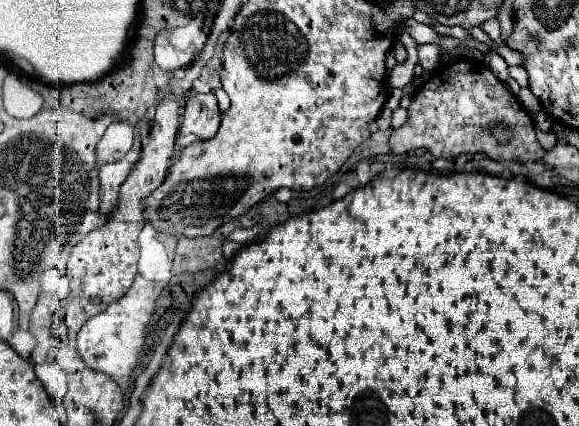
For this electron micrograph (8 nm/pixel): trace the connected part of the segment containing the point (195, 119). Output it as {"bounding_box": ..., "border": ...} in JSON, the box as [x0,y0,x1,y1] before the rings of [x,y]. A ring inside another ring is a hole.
{"bounding_box":[180,93,220,141],"border":[[[194,93],[186,99],[182,121],[180,121],[180,135],[196,135],[200,141],[212,139],[220,125],[220,109],[218,101],[212,93]]]}

